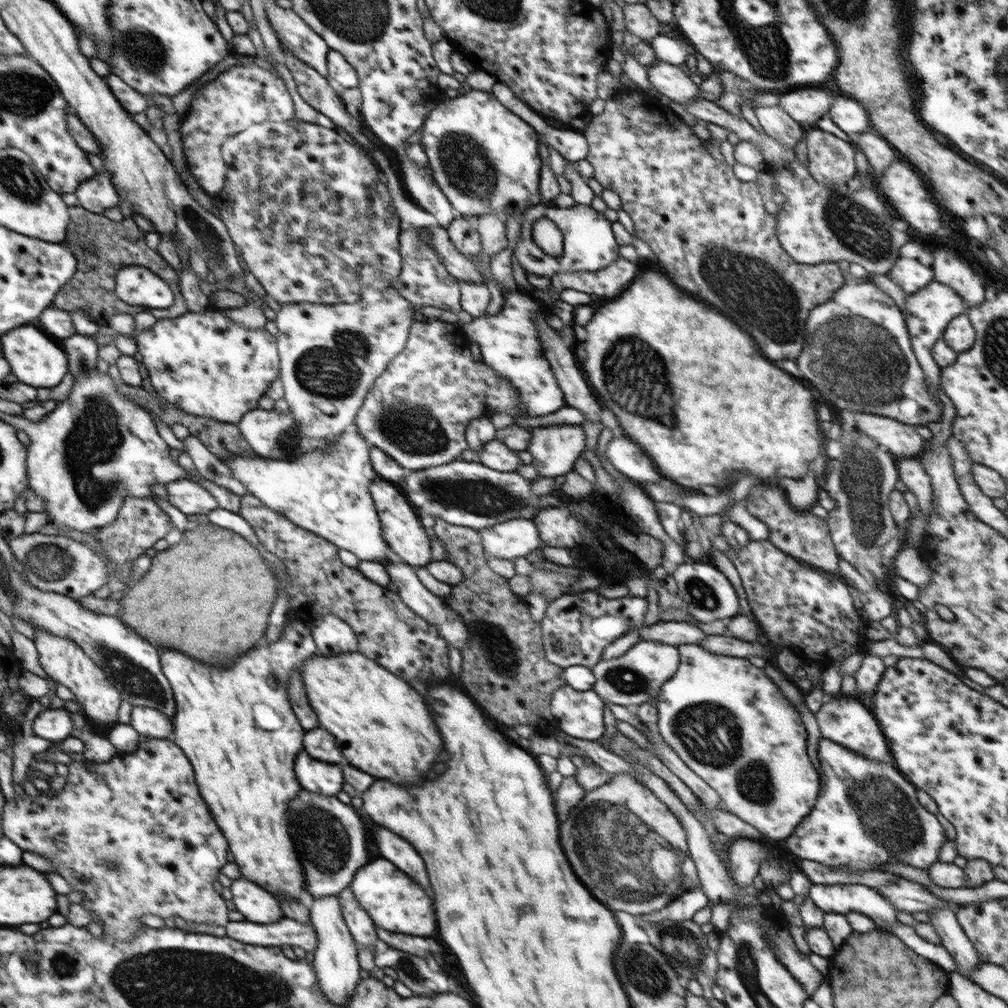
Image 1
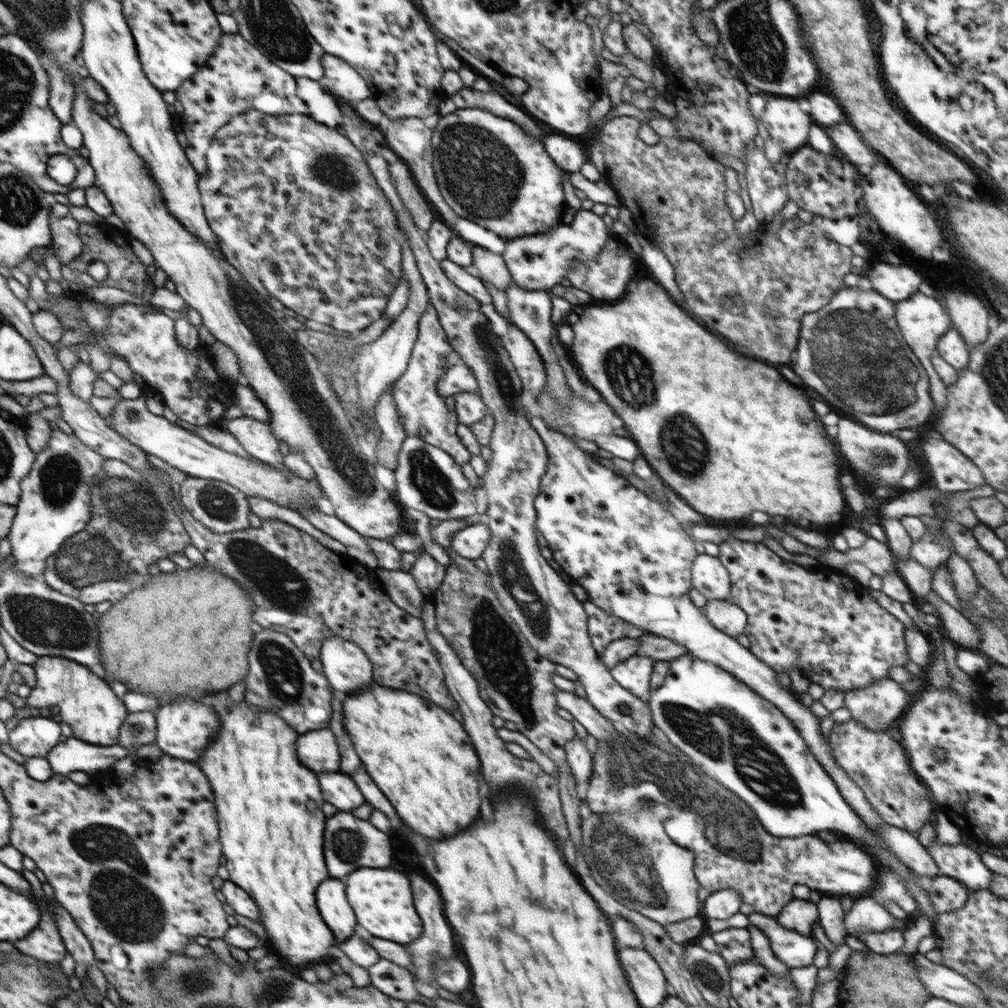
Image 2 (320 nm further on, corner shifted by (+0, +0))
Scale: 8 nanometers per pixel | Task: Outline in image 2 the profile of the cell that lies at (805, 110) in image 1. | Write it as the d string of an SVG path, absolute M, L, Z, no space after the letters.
M774 98L766 104L760 120L776 143L791 154L808 145L808 133L813 118L808 110L798 108L798 102Z

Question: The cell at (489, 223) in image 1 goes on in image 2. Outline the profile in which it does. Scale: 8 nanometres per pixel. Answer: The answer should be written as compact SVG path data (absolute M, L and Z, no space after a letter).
M473 247L473 265L478 270L476 276L493 284L497 290L506 290L513 282L503 255L490 252L484 248Z

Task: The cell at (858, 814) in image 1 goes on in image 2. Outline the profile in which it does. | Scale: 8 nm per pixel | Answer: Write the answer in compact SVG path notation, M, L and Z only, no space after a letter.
M934 840L926 850L935 860L940 874L961 882L967 890L989 890L994 873L967 844L941 844Z

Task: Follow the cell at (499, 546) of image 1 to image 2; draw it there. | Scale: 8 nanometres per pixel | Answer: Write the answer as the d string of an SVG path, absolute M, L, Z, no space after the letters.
M474 523L458 530L452 536L451 548L460 556L474 561L482 556L484 549L488 548L488 544L490 544L488 525Z

